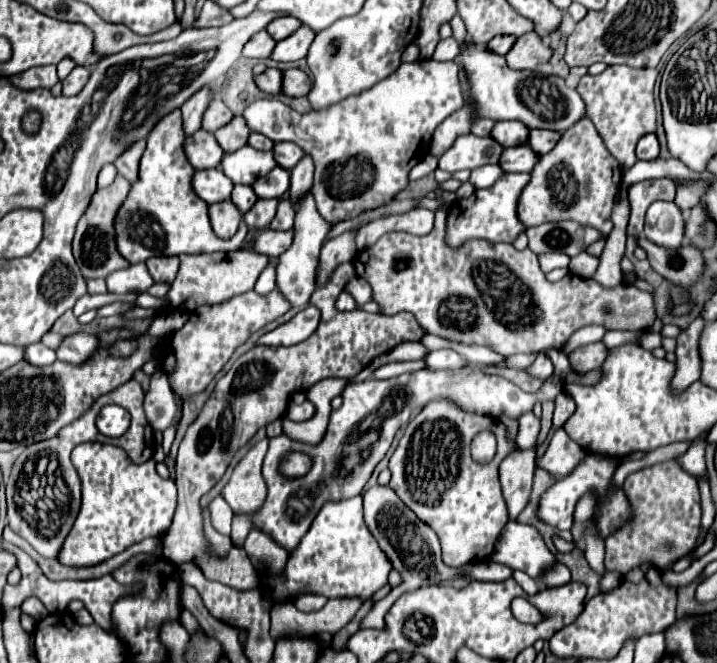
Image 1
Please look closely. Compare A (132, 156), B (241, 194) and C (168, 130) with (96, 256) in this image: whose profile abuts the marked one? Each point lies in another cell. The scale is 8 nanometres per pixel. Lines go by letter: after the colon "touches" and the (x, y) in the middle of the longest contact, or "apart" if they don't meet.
A: touches (125, 177)
B: apart
C: touches (114, 227)

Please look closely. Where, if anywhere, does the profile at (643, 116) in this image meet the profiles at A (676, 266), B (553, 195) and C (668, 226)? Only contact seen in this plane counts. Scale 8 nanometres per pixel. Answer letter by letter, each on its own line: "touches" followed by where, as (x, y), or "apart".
A: apart
B: touches (604, 142)
C: apart

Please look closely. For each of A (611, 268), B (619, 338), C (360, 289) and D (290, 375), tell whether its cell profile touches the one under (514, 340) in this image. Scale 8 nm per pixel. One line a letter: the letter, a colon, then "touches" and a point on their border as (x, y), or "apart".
A: touches (604, 285)
B: touches (625, 330)
C: touches (367, 283)
D: touches (408, 312)

